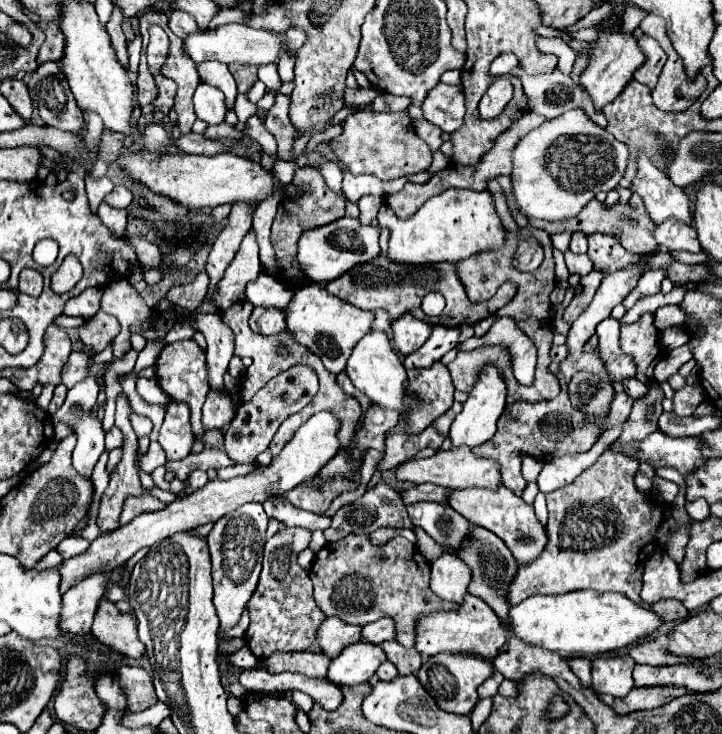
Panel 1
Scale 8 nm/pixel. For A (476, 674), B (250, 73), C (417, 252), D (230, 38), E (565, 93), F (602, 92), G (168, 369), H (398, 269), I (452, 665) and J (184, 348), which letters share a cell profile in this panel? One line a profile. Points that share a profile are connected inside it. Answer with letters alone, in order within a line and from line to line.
A I
B
C
D
E
F
G J
H

